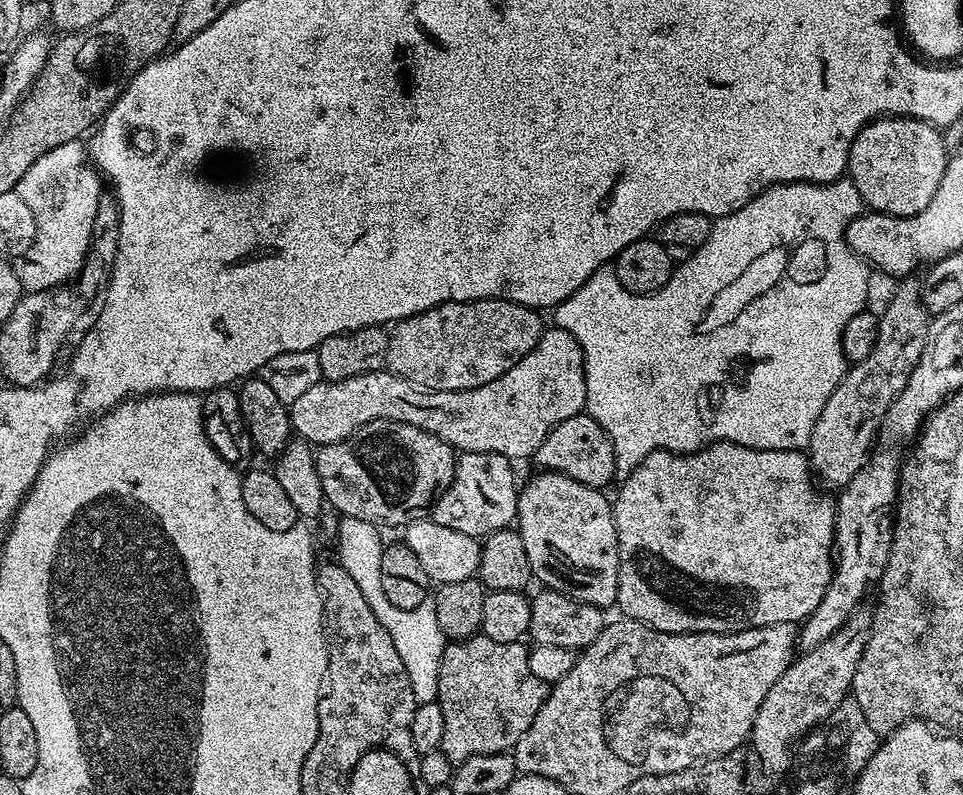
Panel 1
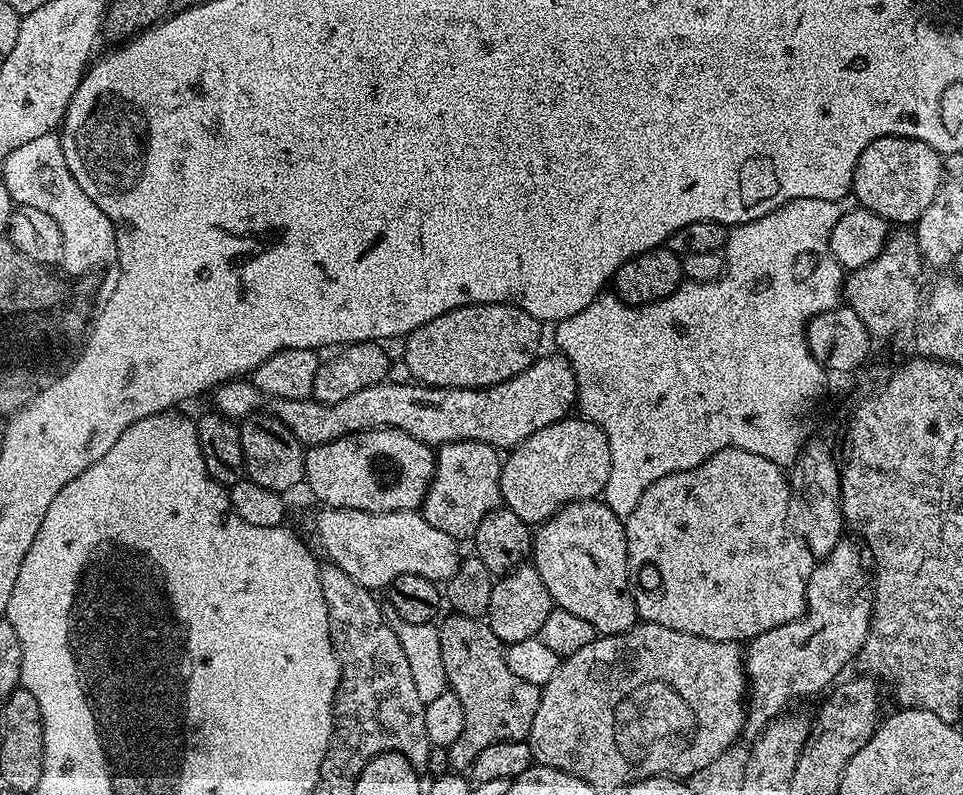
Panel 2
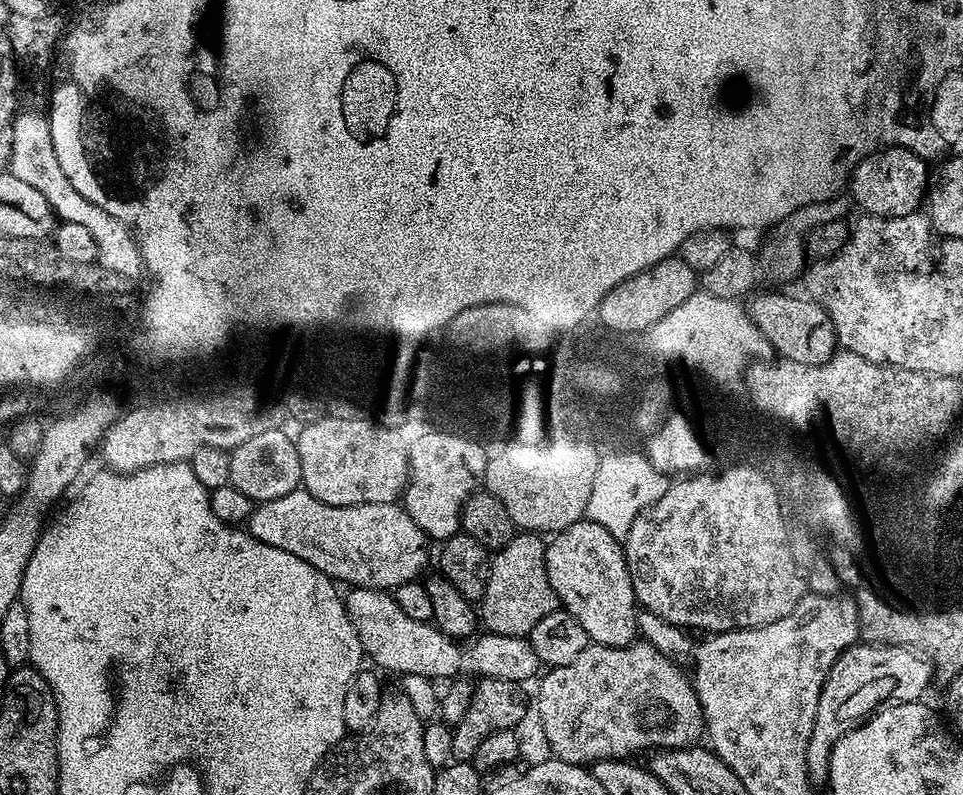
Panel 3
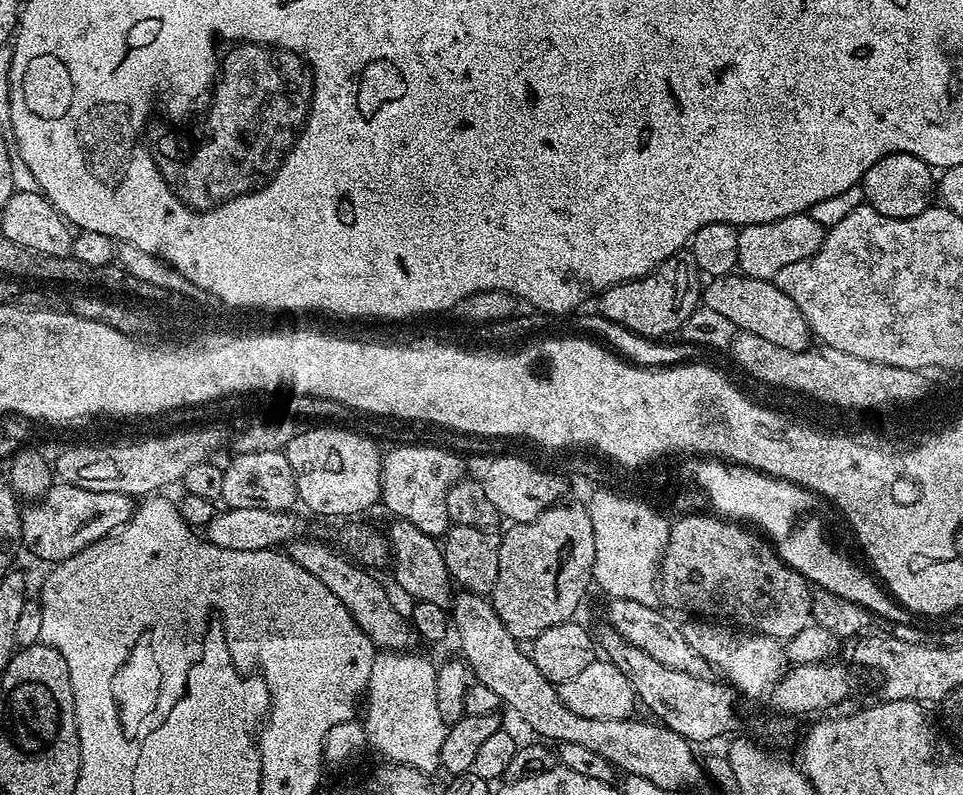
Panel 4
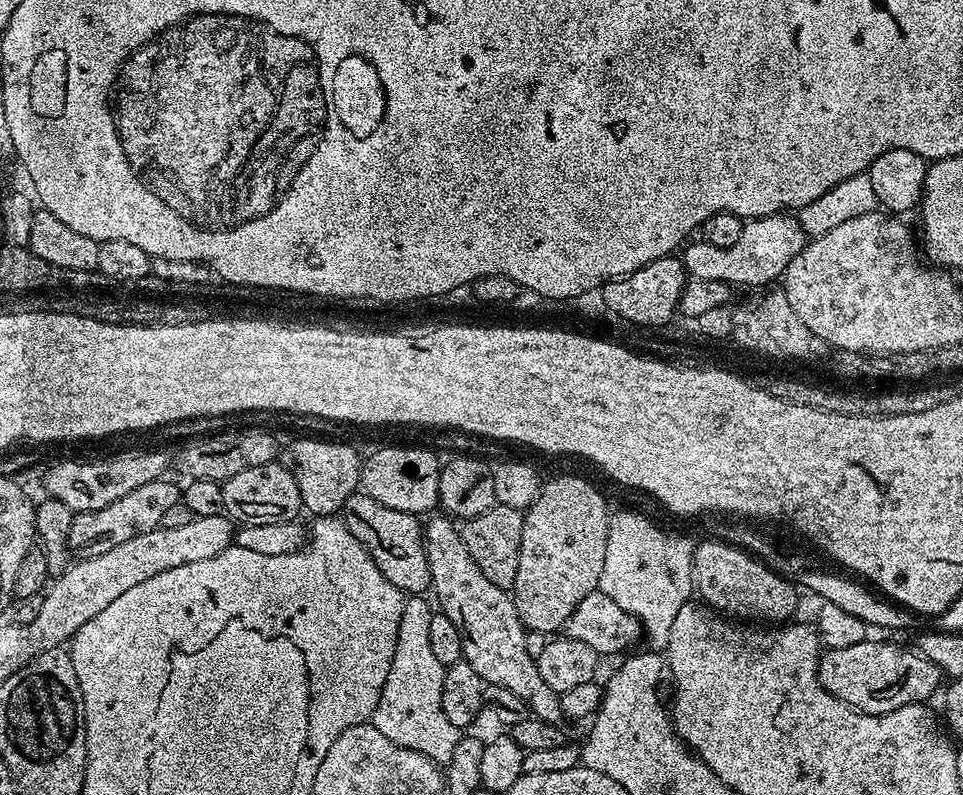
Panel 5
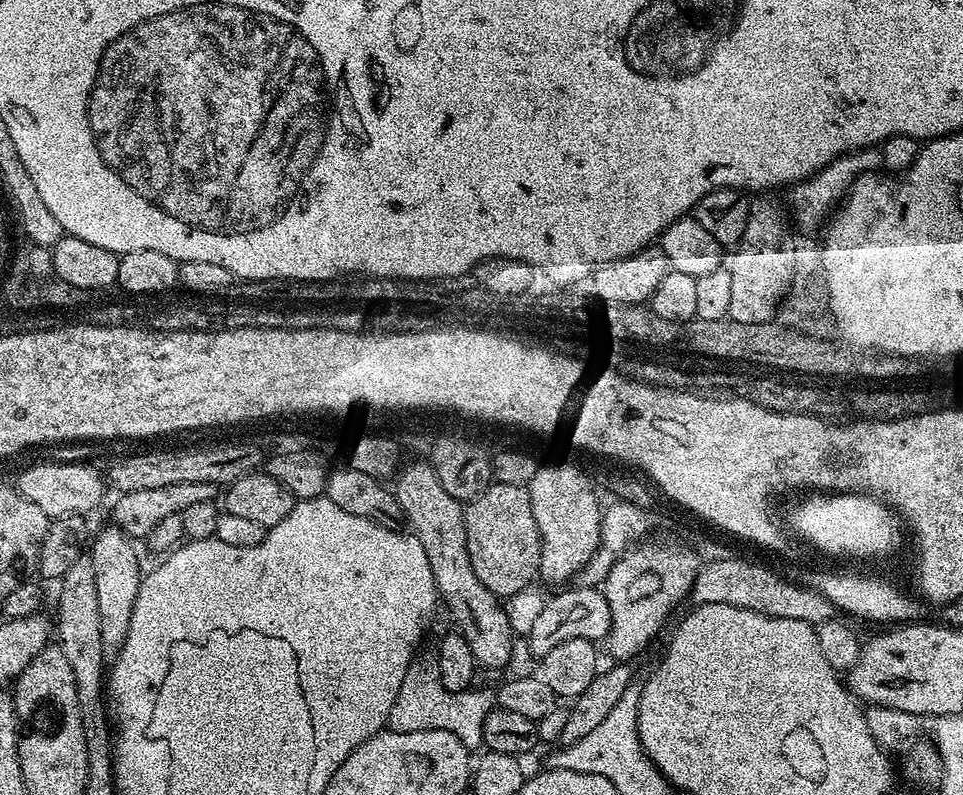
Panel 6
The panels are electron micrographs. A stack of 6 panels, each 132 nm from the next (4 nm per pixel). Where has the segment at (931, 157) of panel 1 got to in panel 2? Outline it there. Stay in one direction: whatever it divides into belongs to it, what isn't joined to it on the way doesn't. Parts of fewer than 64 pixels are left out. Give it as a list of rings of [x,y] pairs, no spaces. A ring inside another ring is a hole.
[[[883,136],[862,150],[854,170],[851,195],[856,196],[859,207],[869,208],[893,225],[915,225],[940,189],[940,160],[941,153],[926,146],[926,142],[905,136]]]

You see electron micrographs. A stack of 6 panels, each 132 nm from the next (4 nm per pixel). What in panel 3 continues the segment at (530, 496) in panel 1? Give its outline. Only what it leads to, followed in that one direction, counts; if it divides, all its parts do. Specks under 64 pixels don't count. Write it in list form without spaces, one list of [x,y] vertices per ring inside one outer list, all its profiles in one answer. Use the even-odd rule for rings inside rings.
[[[590,519],[574,522],[547,541],[544,557],[546,574],[559,607],[569,612],[586,630],[593,644],[626,648],[638,636],[638,605],[624,545]]]

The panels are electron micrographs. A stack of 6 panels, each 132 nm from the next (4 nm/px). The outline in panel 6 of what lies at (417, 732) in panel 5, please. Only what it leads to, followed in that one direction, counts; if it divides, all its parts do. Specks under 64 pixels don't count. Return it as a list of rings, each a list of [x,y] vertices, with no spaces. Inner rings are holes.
[[[421,658],[413,659],[407,668],[402,688],[388,715],[389,729],[400,733],[446,730],[470,750],[476,750],[476,747],[479,749],[483,745],[485,720],[497,705],[495,691],[491,687],[476,686],[465,692],[450,692],[442,683],[440,668],[435,659]]]

